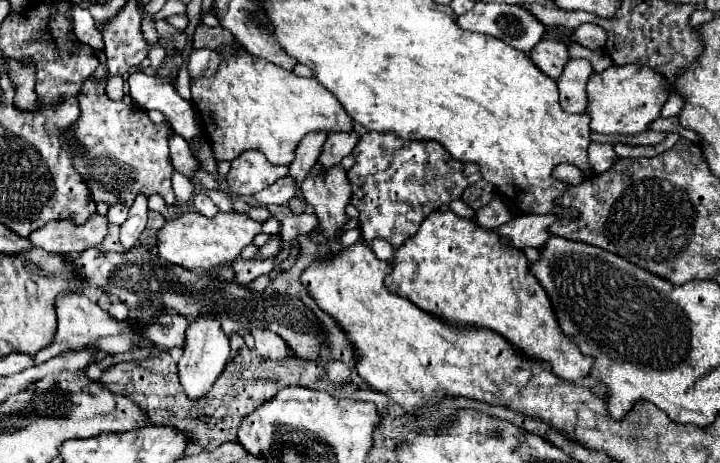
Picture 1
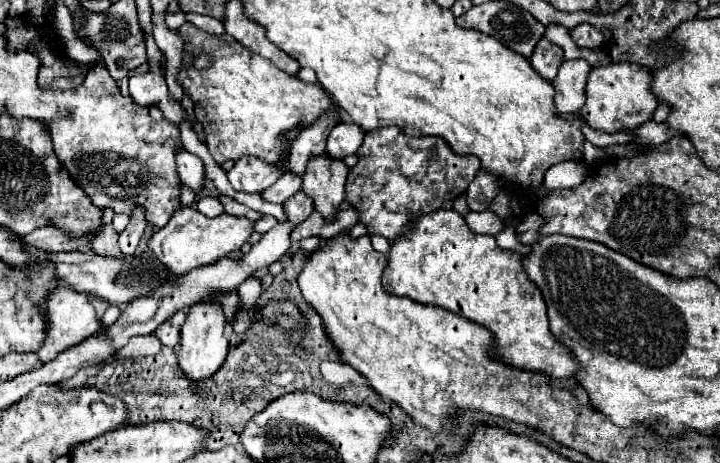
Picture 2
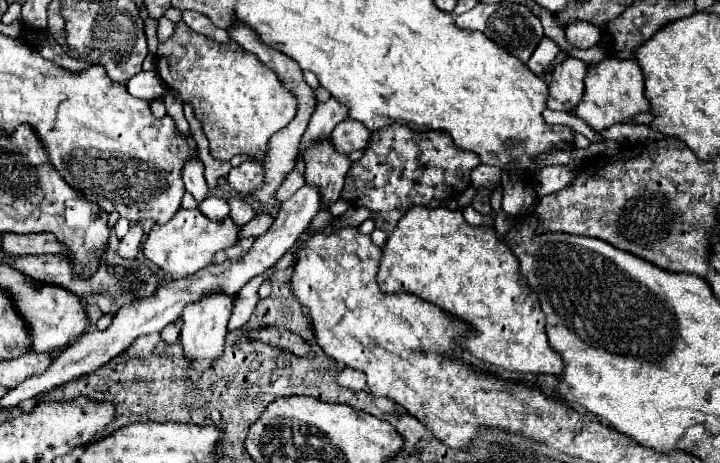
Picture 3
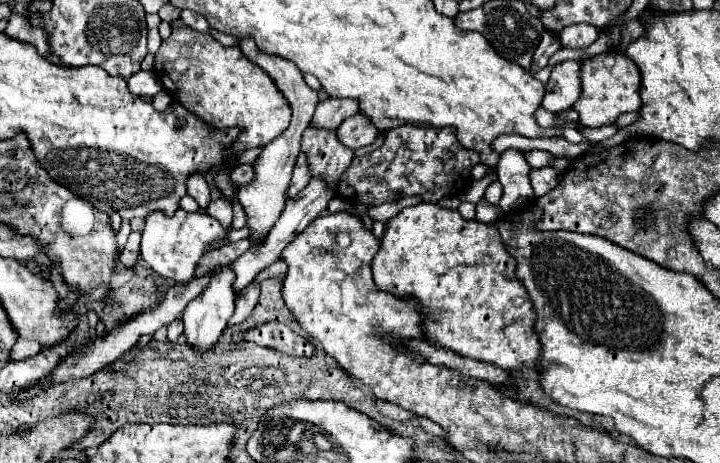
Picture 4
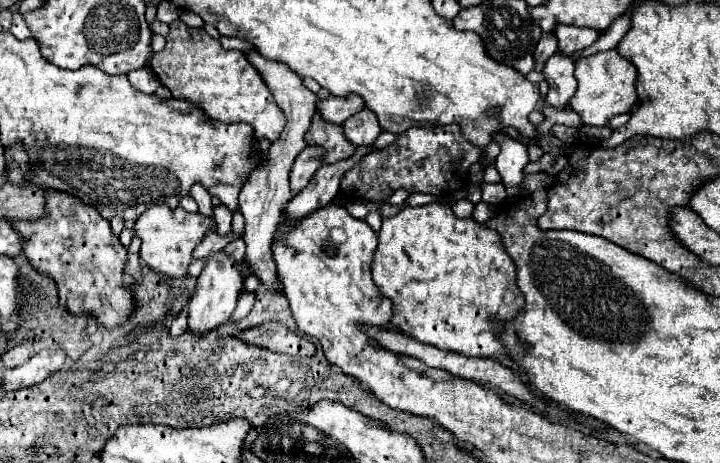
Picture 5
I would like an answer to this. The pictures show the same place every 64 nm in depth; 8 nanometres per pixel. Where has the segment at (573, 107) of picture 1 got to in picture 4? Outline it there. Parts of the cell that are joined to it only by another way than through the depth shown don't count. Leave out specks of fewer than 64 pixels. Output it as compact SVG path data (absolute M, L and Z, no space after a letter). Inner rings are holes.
M564 60L552 68L542 106L550 112L572 108L580 96L580 62Z

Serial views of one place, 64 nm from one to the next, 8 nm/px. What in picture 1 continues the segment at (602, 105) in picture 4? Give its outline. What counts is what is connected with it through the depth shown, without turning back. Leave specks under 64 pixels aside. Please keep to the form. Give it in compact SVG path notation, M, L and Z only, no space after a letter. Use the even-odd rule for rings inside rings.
M624 64L610 66L602 72L594 72L588 80L588 108L590 128L600 134L638 134L650 128L656 116L668 98L670 90L666 88L664 76L654 72L648 66Z

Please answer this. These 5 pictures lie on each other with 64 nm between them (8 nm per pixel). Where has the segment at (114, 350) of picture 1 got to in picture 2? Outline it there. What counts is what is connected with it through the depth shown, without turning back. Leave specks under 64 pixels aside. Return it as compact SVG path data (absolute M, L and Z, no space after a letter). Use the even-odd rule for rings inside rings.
M60 284L52 292L48 292L42 310L44 310L44 318L48 320L46 340L44 340L44 344L36 352L42 362L50 362L52 358L56 358L62 350L70 348L72 344L80 344L82 340L102 332L102 324L100 324L96 312L94 312L92 304L88 302L88 296L74 292L68 286L64 286L64 284Z

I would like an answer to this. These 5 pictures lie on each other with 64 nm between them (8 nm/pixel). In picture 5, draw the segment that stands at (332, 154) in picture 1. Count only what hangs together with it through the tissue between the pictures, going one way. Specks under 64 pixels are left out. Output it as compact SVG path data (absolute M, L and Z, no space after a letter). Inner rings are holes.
M368 108L360 110L356 116L352 116L344 122L344 134L354 146L374 144L374 140L380 136L380 132L382 132L382 128L376 120L376 114L372 114Z

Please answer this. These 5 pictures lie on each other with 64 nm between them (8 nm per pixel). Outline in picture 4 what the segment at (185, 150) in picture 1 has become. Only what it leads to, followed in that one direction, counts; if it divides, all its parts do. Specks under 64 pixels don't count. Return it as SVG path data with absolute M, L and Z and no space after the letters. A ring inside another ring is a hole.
M194 174L188 178L188 194L200 204L202 210L206 210L206 206L210 204L210 188L202 176Z

